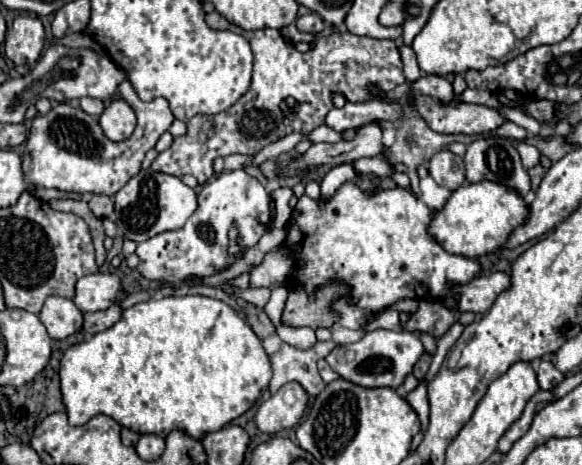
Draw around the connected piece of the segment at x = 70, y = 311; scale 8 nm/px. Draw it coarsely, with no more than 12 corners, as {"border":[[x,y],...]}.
{"border":[[49,296],[39,318],[49,336],[79,332],[83,312],[73,300]]}

